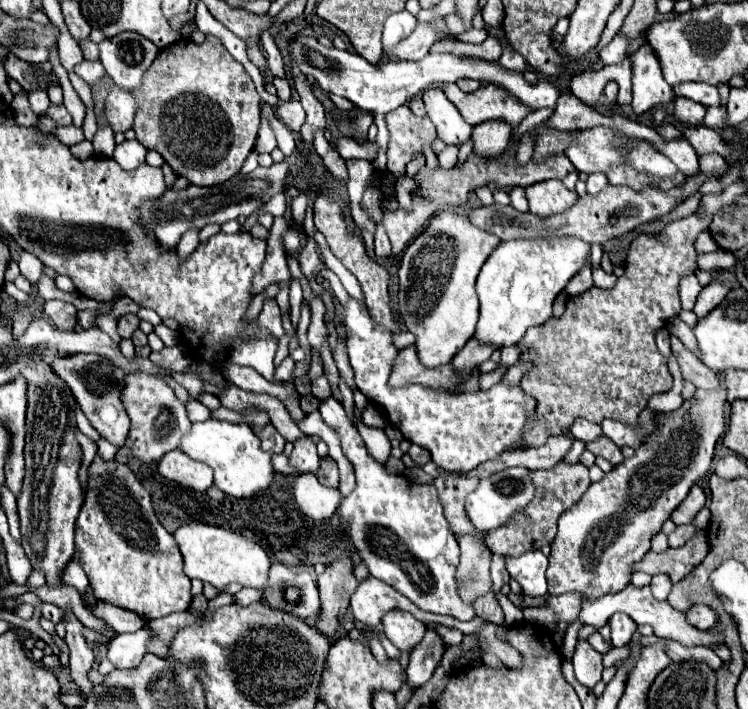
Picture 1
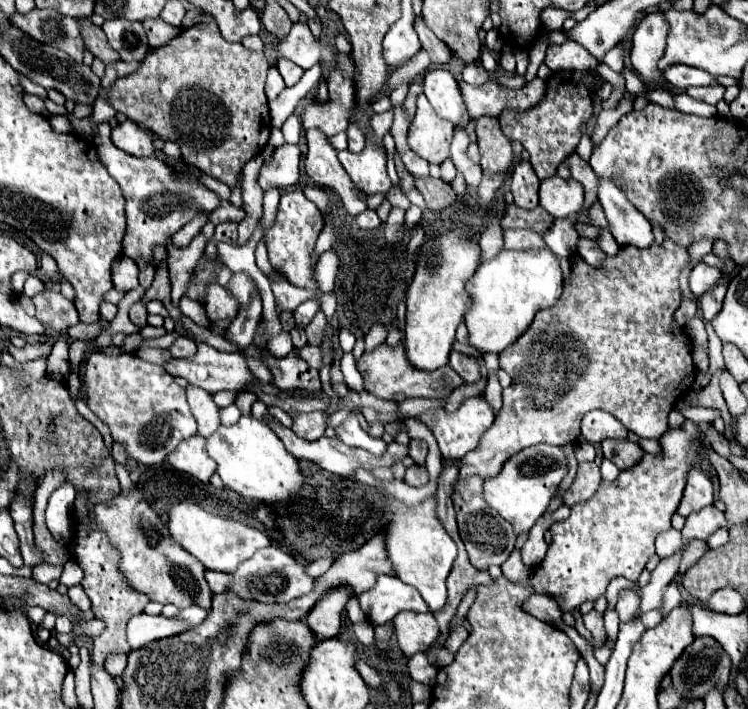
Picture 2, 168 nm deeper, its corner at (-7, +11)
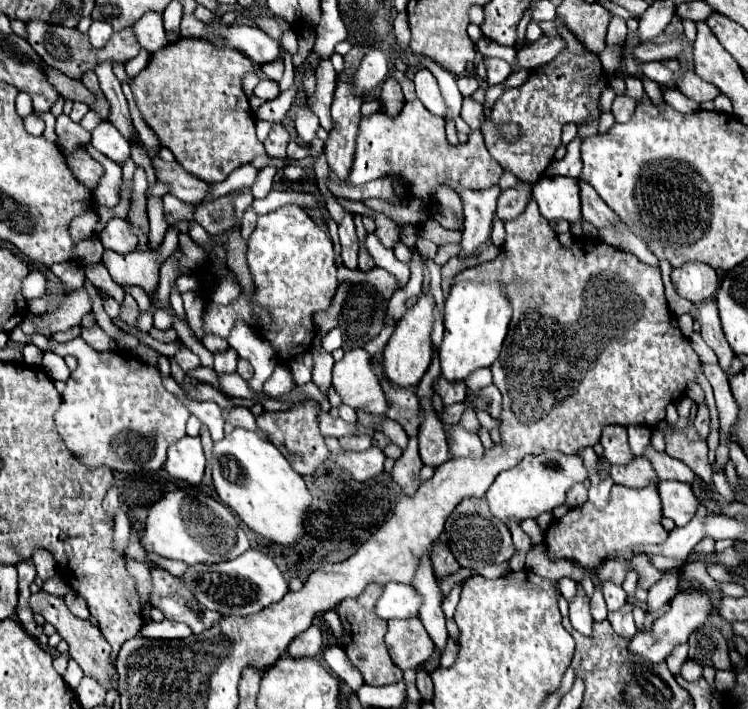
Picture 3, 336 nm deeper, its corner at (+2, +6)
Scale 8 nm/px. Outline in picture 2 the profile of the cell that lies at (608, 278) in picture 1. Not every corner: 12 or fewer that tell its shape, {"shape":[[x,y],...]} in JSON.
{"shape":[[581,239],[579,255],[593,267],[609,257],[597,241]]}

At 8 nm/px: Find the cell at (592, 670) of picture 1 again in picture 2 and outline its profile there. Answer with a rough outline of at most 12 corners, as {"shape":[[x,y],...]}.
{"shape":[[591,611],[583,615],[585,627],[591,631],[593,647],[605,645],[603,615]]}

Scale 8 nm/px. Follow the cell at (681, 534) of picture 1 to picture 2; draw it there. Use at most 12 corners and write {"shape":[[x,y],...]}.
{"shape":[[720,528],[708,538],[710,548],[725,545],[729,532]]}

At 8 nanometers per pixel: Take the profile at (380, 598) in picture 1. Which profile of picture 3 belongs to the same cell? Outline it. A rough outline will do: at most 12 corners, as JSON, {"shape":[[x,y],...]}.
{"shape":[[386,584],[376,604],[384,620],[414,618],[422,596],[406,584]]}

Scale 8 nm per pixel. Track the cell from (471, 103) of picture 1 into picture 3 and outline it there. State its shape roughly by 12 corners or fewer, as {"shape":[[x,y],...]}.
{"shape":[[464,98],[460,116],[472,130],[484,122],[482,104]]}

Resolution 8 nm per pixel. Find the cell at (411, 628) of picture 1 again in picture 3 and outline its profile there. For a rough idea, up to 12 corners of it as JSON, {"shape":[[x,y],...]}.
{"shape":[[420,618],[390,620],[386,646],[400,670],[434,652]]}

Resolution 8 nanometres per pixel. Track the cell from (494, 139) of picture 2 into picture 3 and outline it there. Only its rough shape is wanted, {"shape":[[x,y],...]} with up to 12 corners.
{"shape":[[420,100],[360,120],[348,182],[398,176],[424,208],[440,184],[496,186],[482,132],[447,140]]}

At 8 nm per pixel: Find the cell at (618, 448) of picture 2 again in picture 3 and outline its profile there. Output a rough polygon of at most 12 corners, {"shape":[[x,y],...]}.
{"shape":[[644,456],[626,466],[610,466],[616,484],[644,488],[656,470]]}

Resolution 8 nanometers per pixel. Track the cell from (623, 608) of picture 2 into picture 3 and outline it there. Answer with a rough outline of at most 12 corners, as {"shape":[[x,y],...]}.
{"shape":[[610,580],[602,594],[610,612],[626,604],[626,592]]}

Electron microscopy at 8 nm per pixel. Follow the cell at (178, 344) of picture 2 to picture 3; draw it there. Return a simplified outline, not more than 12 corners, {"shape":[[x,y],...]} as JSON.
{"shape":[[188,348],[176,354],[184,372],[200,366],[200,358]]}

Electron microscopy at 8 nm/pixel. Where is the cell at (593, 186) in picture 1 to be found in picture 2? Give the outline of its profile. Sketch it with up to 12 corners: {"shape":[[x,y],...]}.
{"shape":[[611,179],[597,197],[619,245],[653,243],[651,223]]}

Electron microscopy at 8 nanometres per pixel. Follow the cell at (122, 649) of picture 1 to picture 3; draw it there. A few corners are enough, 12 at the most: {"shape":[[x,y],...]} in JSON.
{"shape":[[176,620],[150,622],[144,638],[188,638],[190,626]]}

